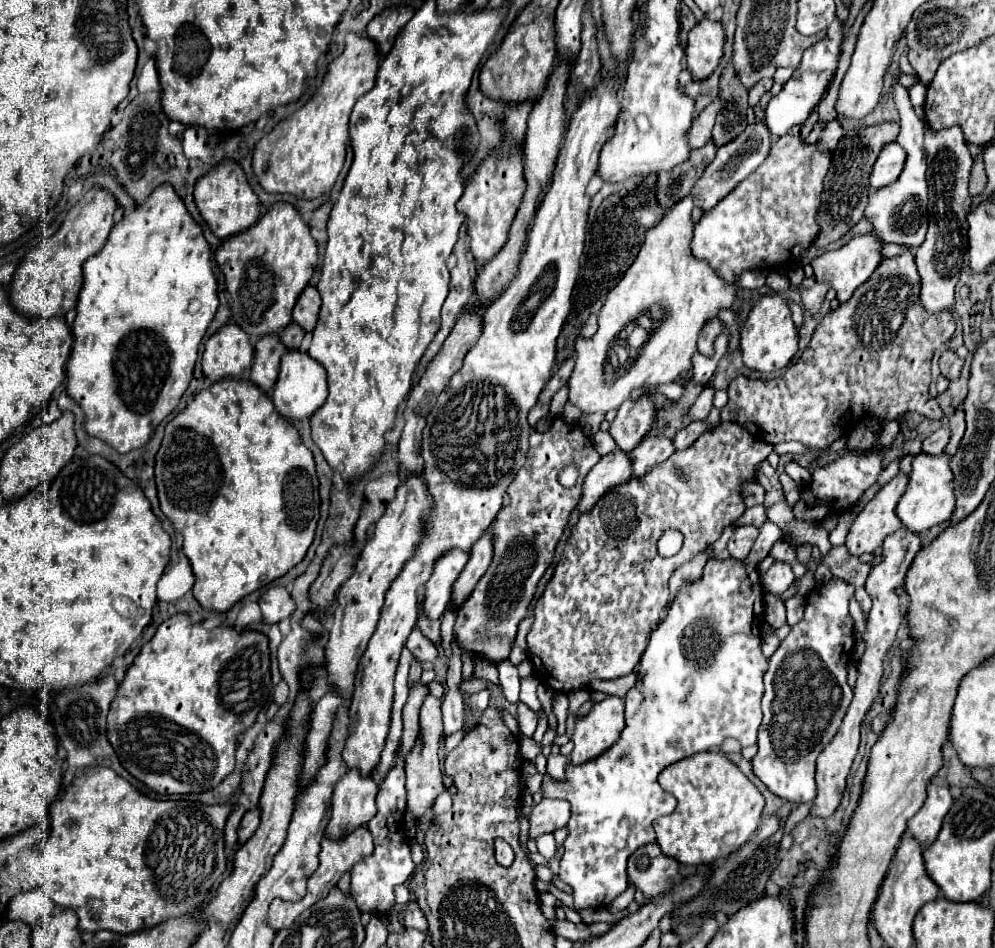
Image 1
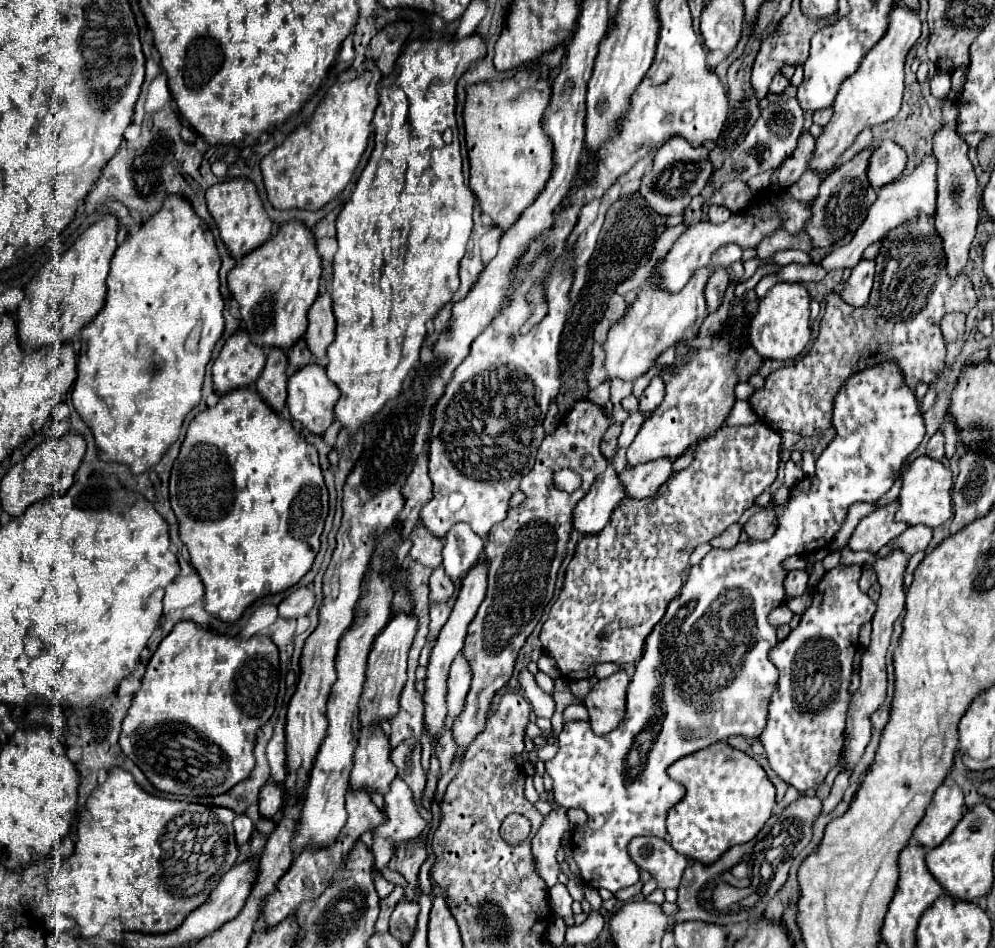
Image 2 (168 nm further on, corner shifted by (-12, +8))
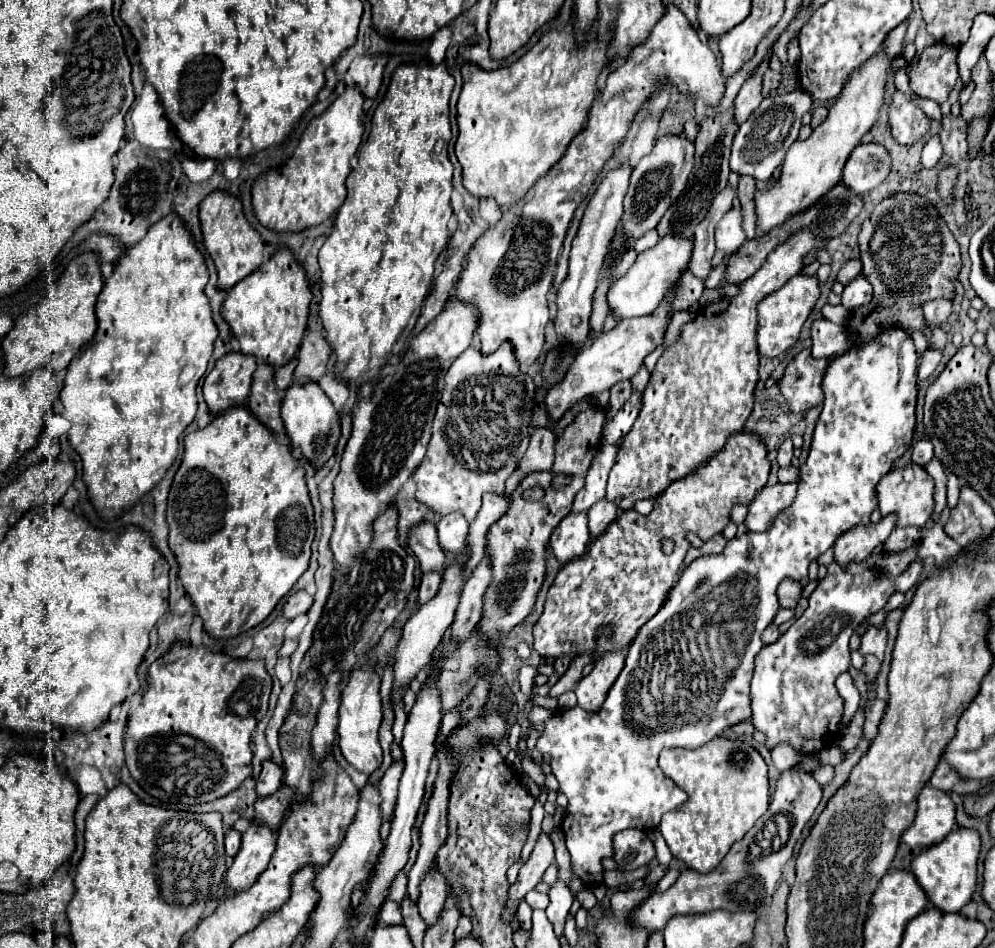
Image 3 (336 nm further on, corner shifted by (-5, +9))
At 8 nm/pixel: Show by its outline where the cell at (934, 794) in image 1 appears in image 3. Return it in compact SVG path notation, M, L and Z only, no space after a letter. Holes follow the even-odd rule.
M924 786L918 794L918 812L914 822L902 832L902 842L910 848L942 842L956 826L956 808L944 790Z

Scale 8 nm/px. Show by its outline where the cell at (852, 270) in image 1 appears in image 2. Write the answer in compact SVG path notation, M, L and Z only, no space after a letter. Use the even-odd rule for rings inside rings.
M861 259L853 267L847 287L845 287L845 301L849 305L857 305L857 307L867 305L867 299L873 287L873 271L875 271L875 263L871 261L871 267L869 267L867 259Z

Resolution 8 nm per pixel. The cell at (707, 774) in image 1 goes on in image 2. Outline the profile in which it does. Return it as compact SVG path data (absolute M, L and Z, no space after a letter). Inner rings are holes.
M717 741L697 753L681 757L667 773L687 789L683 801L667 815L667 833L669 841L673 841L673 849L689 859L701 863L717 861L729 847L751 841L773 815L773 783L753 757L733 749L725 741Z

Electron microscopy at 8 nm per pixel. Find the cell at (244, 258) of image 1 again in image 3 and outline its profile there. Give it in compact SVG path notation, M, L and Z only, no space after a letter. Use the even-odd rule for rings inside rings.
M282 248L256 272L228 290L222 316L240 342L242 354L254 356L260 362L280 368L288 364L300 348L302 336L306 332L310 300L312 292L304 268L294 260L288 248Z

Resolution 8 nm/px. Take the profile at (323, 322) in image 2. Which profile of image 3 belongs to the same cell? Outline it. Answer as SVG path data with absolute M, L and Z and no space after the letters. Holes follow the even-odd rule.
M308 330L302 348L298 352L298 366L294 370L294 378L300 384L318 382L328 372L328 362L332 356L332 348L326 342L322 332Z

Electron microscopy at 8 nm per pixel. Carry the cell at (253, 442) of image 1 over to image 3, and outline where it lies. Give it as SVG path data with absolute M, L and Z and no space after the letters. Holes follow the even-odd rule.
M232 408L230 412L216 416L216 420L212 420L204 430L196 430L196 432L186 436L184 458L182 458L182 464L176 472L176 478L174 478L172 490L170 490L170 498L168 498L168 526L170 526L168 546L174 552L176 562L180 564L178 578L184 586L186 596L190 598L192 606L196 608L198 616L202 618L204 630L212 638L236 638L238 634L264 622L270 616L270 612L276 608L276 604L282 600L282 596L286 596L292 590L296 580L308 568L310 546L314 540L314 514L312 514L312 504L310 504L308 490L306 490L304 468L290 454L288 446L280 446L276 442L276 436L272 432L268 432L266 426L258 424L258 420L252 416L252 412L248 412L248 408Z

